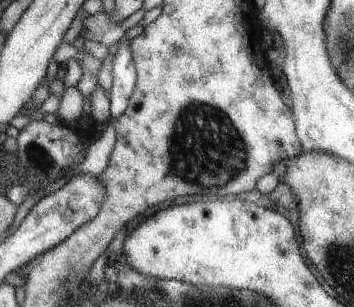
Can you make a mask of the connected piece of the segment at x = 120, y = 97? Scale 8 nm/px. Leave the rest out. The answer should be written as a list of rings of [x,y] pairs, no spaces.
[[[121,38],[121,45],[112,64],[112,85],[110,93],[110,113],[113,118],[121,116],[131,98],[137,80],[136,66],[132,59],[129,42]]]

